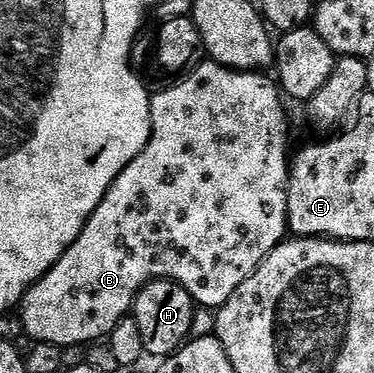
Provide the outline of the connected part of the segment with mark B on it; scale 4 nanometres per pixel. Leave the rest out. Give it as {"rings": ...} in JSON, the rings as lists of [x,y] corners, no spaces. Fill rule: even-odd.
{"rings":[[[206,60],[187,79],[183,79],[177,85],[162,88],[161,93],[154,92],[149,102],[151,111],[151,123],[153,134],[149,137],[147,147],[134,159],[111,183],[107,195],[95,207],[95,211],[89,216],[89,221],[83,227],[79,239],[67,247],[67,251],[25,293],[19,306],[19,312],[23,319],[25,334],[31,336],[37,342],[51,343],[62,347],[68,345],[88,346],[90,343],[100,342],[108,338],[109,332],[121,322],[124,317],[130,316],[133,300],[137,298],[137,292],[148,285],[150,281],[173,281],[183,286],[193,296],[198,306],[206,305],[210,311],[216,311],[235,295],[239,283],[246,281],[252,273],[263,263],[267,254],[282,241],[286,240],[289,228],[289,166],[291,164],[291,149],[289,153],[289,121],[285,118],[285,109],[281,106],[283,94],[278,82],[272,76],[261,71],[242,71],[240,69],[228,69],[225,65],[218,65],[216,61]]]}

